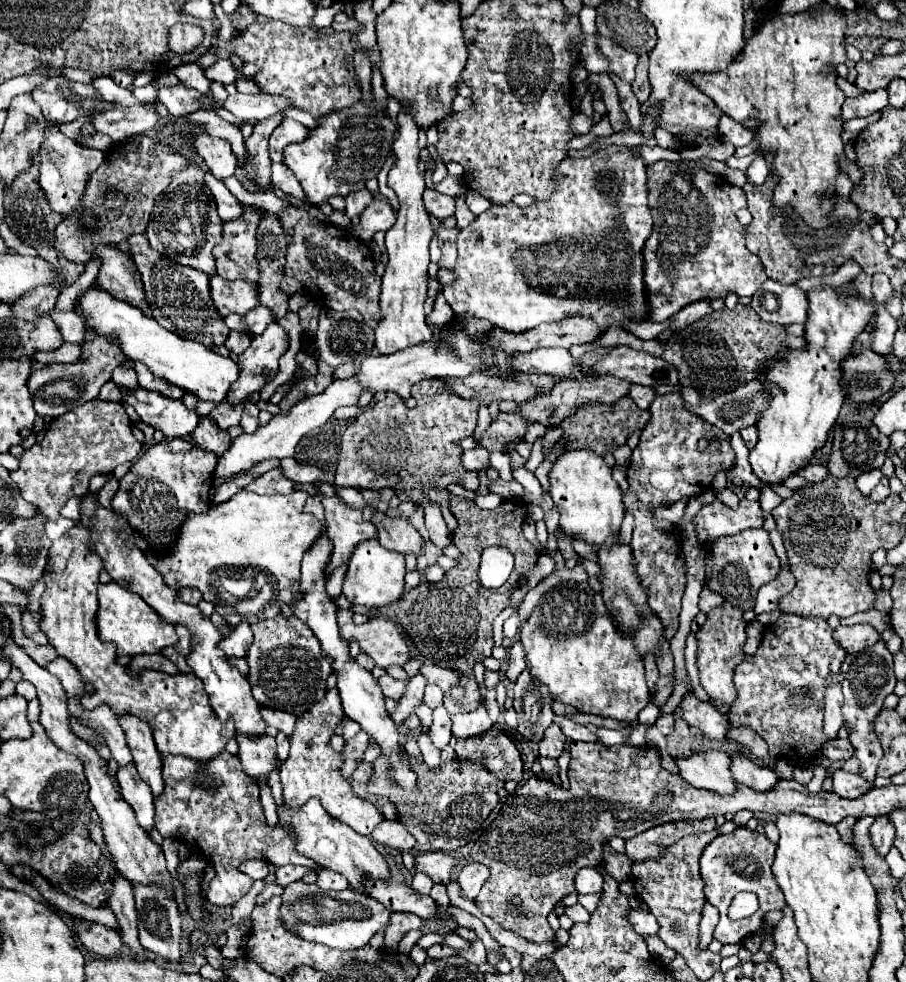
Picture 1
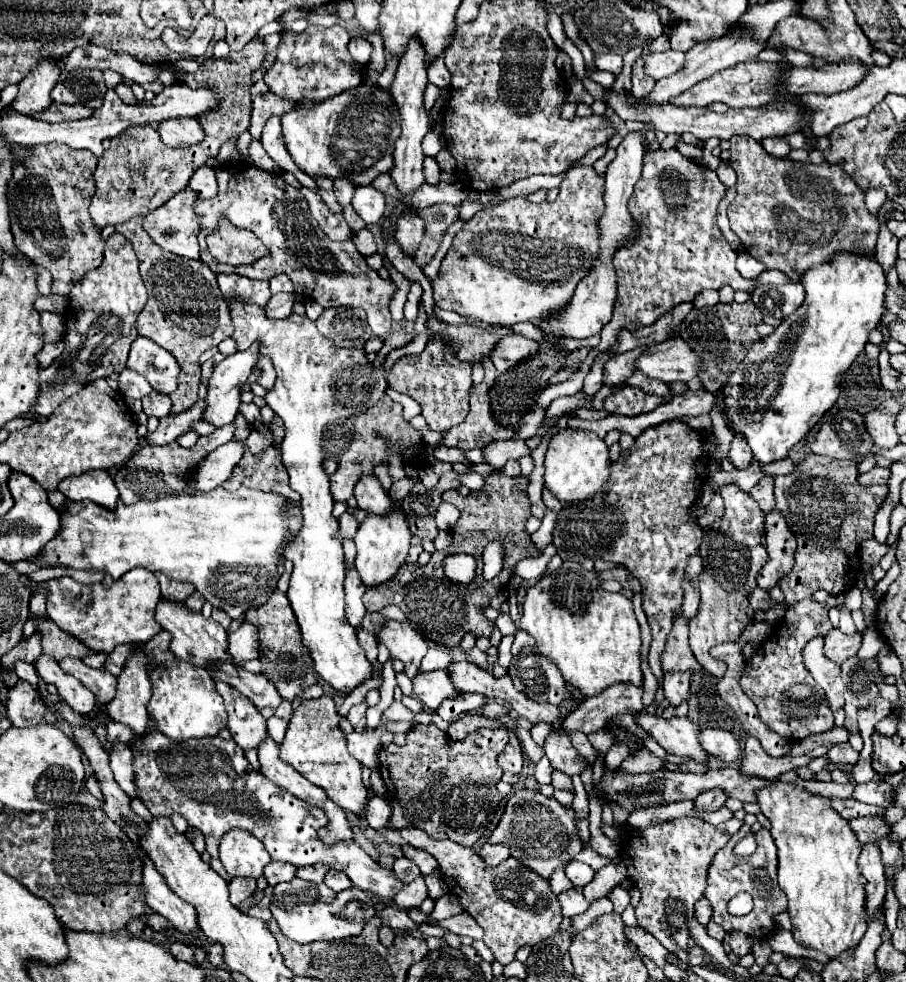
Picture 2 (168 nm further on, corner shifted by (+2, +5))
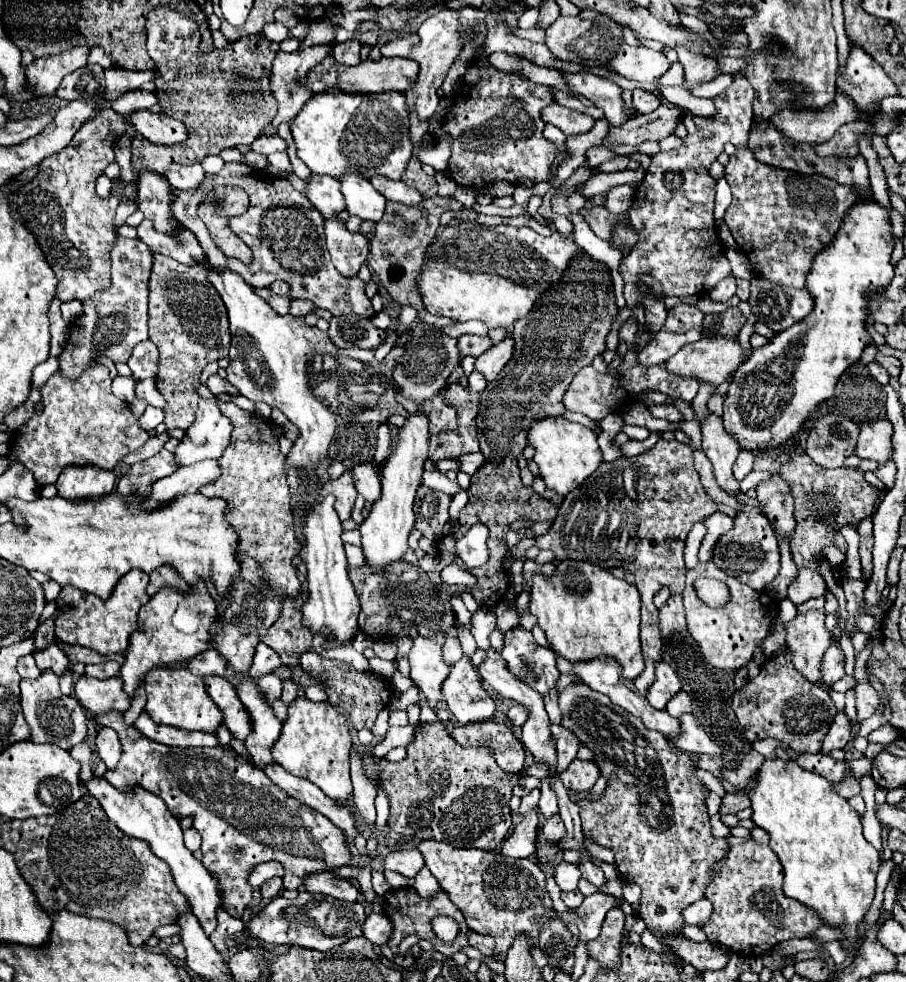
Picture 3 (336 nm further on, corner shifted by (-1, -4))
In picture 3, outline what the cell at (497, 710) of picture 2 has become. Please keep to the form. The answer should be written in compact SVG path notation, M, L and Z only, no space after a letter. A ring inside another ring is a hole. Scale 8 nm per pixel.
M514 704L514 706L510 706L510 710L506 712L506 718L508 718L508 722L510 722L512 726L522 726L522 724L526 722L528 714L526 714L524 706L520 706L520 704Z

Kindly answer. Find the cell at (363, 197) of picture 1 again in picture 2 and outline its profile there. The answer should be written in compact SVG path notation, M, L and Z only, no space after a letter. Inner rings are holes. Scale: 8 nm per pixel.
M339 177L337 181L333 181L333 191L335 191L335 195L337 195L337 201L345 207L345 205L349 205L351 199L353 199L355 185L353 185L351 181L345 181L345 179Z

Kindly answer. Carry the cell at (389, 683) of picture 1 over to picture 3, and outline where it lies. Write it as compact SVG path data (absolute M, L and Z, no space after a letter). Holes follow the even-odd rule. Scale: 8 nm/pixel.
M462 656L442 684L442 700L460 724L474 724L494 716L494 700L482 688L470 658Z

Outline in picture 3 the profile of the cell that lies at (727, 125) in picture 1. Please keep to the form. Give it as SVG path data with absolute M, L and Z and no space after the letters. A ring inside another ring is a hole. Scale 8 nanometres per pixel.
M738 148L736 154L730 156L724 178L728 180L734 196L732 204L724 214L724 220L736 244L748 258L752 272L770 282L778 282L782 286L792 286L792 288L804 288L806 274L810 272L814 256L832 242L842 224L844 214L848 212L848 208L852 208L858 202L858 194L852 186L838 184L836 180L822 174L800 174L792 170L766 166L758 162L752 150L748 148Z

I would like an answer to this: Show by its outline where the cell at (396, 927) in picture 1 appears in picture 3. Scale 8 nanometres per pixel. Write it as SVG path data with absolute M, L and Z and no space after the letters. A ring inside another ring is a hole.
M370 914L368 920L364 922L364 936L372 944L388 944L392 936L392 922L386 918L386 914Z

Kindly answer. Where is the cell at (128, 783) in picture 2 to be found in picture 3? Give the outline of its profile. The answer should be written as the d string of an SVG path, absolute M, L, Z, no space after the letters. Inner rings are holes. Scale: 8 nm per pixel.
M102 728L96 736L96 750L98 756L104 760L106 768L114 770L122 756L122 744L118 740L118 734L112 728Z

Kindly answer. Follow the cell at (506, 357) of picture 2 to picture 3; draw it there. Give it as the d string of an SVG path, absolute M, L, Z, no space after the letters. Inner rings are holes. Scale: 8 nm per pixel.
M504 338L500 344L494 344L476 360L476 370L482 372L488 382L492 382L500 374L500 370L508 364L508 358L512 358L512 354L514 342L512 338Z

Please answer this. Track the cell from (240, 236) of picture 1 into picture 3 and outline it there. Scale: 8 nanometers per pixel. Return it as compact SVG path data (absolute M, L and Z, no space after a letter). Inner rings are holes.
M226 164L224 170L216 176L204 180L204 186L196 192L180 192L174 198L172 214L178 222L190 228L204 252L208 254L208 262L212 268L234 270L238 272L250 286L268 288L274 280L284 280L290 284L290 298L304 298L314 302L318 308L328 310L334 316L342 314L360 314L372 318L376 312L370 304L370 298L364 292L364 282L358 276L342 276L330 260L324 240L324 218L318 210L314 210L312 202L304 194L292 188L286 178L276 178L270 172L250 168L246 164ZM218 186L240 186L250 196L250 206L246 214L230 220L230 228L236 236L244 238L246 244L254 252L254 262L244 266L240 260L226 260L224 254L214 246L208 236L208 228L198 218L198 204L212 196Z

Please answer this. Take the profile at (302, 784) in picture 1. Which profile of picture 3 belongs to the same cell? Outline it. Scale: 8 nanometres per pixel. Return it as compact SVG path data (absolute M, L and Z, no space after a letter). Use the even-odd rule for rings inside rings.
M296 698L288 708L288 720L282 724L280 740L272 746L274 760L294 776L306 778L316 784L328 798L346 802L352 796L350 784L350 746L346 718L328 702L310 702Z

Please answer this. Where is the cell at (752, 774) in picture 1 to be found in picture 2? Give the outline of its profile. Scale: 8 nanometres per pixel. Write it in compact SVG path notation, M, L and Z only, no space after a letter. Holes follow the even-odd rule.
M701 727L699 741L701 741L703 749L709 755L719 757L727 765L733 765L737 761L737 755L741 755L741 749L739 749L737 739L731 733L727 733L727 731L711 729L711 727Z

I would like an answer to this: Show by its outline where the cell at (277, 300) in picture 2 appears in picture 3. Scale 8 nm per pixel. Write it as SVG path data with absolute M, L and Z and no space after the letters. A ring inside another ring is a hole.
M292 300L290 302L290 314L294 314L294 316L306 316L312 312L312 308L314 308L314 304L308 300Z

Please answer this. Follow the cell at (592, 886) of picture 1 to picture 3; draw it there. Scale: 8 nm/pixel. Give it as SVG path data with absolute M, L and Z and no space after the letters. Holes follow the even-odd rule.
M560 862L556 866L556 872L554 872L554 878L558 882L558 886L564 890L564 892L572 892L578 888L578 880L580 880L580 870L576 864L566 864L566 862Z

